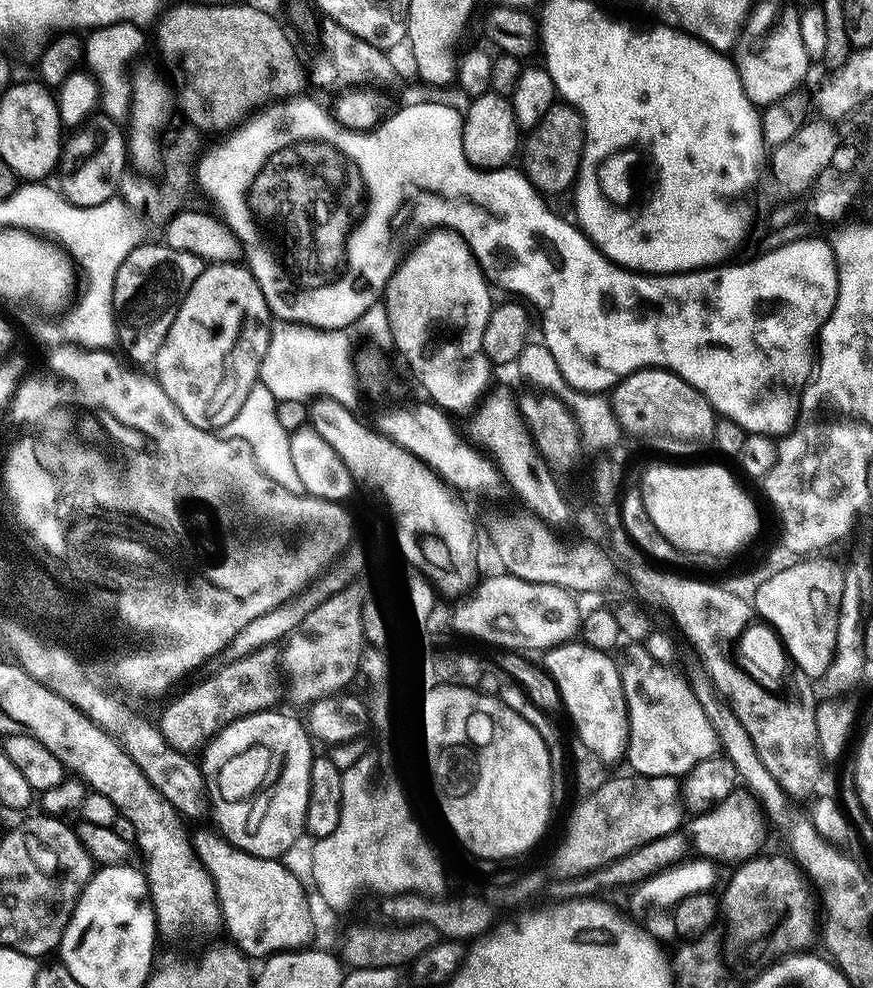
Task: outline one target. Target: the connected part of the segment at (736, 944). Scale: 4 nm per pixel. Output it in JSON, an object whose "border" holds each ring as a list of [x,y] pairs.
{"border":[[[761,854],[757,857],[752,857],[751,860],[744,861],[743,864],[739,865],[733,872],[735,872],[722,895],[722,908],[724,911],[724,916],[726,920],[736,920],[736,928],[731,928],[728,930],[728,936],[732,939],[732,946],[734,949],[738,950],[743,954],[746,961],[755,964],[757,971],[763,971],[765,968],[768,968],[769,965],[778,962],[781,959],[784,959],[785,956],[800,954],[806,951],[809,951],[809,948],[816,940],[818,940],[818,902],[816,899],[816,894],[809,880],[808,876],[800,869],[800,865],[796,863],[789,855],[784,854]]]}

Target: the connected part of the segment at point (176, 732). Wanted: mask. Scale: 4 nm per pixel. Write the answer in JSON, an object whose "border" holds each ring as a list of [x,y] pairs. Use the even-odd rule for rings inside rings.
{"border":[[[269,646],[251,652],[246,658],[221,663],[221,668],[213,676],[186,689],[173,704],[166,705],[164,713],[158,719],[165,744],[178,752],[192,754],[195,753],[195,748],[196,751],[203,749],[217,732],[235,720],[241,720],[255,712],[269,711],[276,700],[270,680],[275,654],[275,649]]]}

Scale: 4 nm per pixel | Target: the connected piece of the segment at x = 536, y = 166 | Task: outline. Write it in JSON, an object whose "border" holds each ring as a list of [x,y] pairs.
{"border":[[[557,102],[542,114],[542,118],[523,137],[522,156],[524,165],[522,171],[528,181],[541,194],[548,192],[564,192],[576,183],[576,176],[580,172],[582,150],[584,149],[584,120],[577,108],[570,104]]]}

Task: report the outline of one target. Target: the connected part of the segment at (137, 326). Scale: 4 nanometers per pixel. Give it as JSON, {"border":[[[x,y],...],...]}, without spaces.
{"border":[[[165,242],[139,244],[126,262],[118,266],[112,299],[116,338],[119,347],[124,347],[123,355],[133,365],[148,366],[155,361],[158,350],[162,350],[162,342],[166,342],[166,334],[178,314],[180,303],[205,267],[206,261],[200,256],[187,253],[186,250],[172,249]]]}

